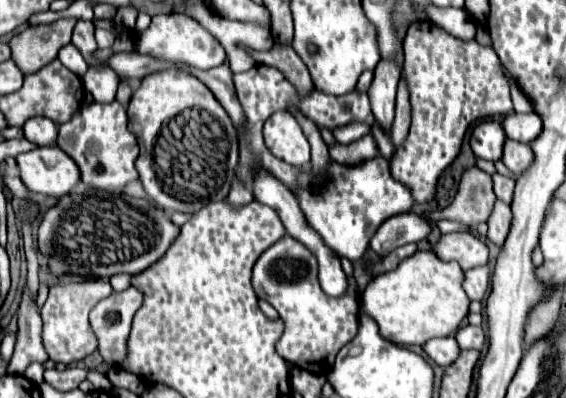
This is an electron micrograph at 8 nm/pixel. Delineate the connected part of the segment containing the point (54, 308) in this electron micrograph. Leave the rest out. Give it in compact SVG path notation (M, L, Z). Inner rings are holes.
M91 278L83 282L57 282L51 286L49 298L41 308L43 344L51 360L71 364L83 360L85 356L97 350L95 332L91 330L91 322L89 322L89 312L97 302L107 298L111 292L113 288L109 284L109 278Z

